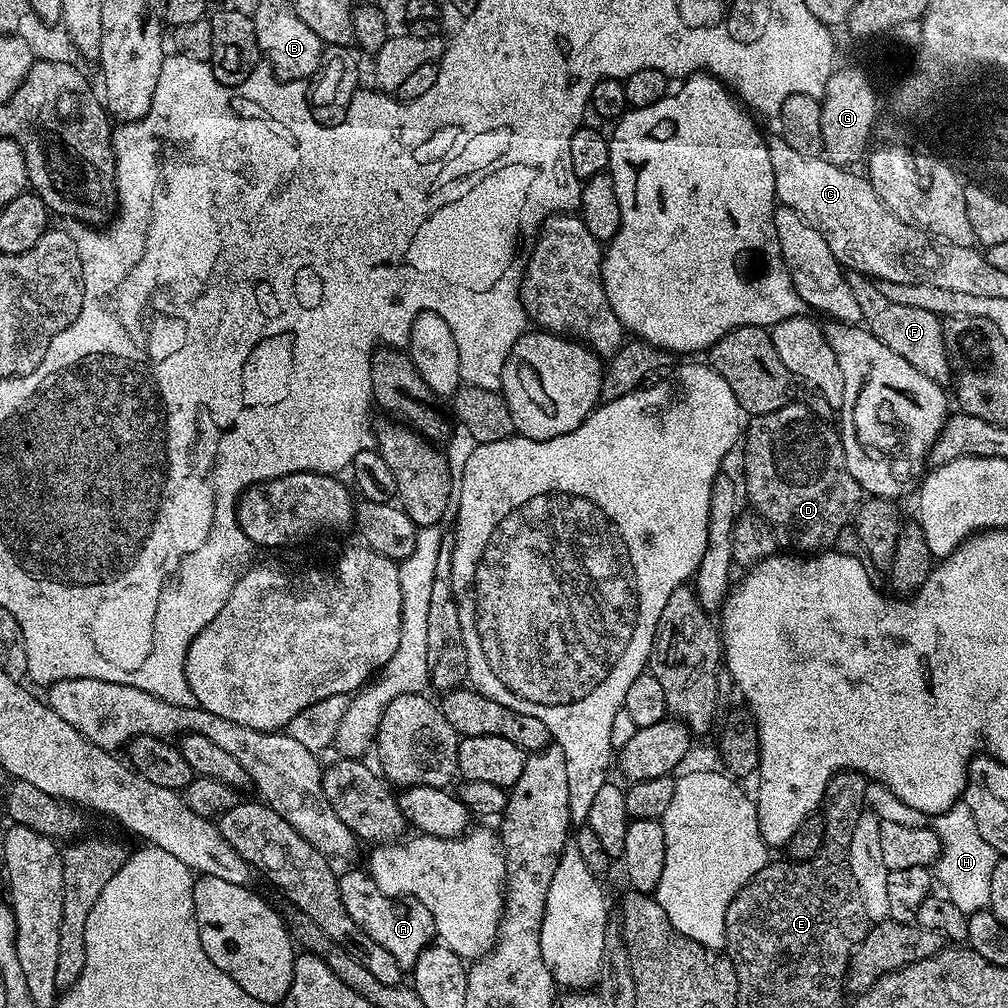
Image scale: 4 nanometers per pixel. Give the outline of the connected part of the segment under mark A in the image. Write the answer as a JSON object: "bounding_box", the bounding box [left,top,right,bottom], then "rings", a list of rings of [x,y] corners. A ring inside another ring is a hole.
{"bounding_box":[340,871,437,970],"rings":[[[367,871],[340,872],[340,893],[342,906],[346,906],[346,914],[358,922],[358,926],[372,941],[394,954],[394,962],[402,970],[411,970],[418,956],[437,939],[434,918],[430,918],[430,910],[422,906],[422,902],[407,898],[393,898],[382,894],[372,881]]]}

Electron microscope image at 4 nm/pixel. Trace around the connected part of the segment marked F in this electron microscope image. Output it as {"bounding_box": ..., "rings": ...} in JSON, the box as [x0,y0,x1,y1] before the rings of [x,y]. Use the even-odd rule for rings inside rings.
{"bounding_box":[848,272,954,386],"rings":[[[852,272],[848,276],[848,281],[854,290],[854,298],[858,301],[863,327],[874,333],[886,346],[890,346],[890,350],[902,354],[902,358],[906,358],[906,362],[910,362],[910,366],[914,366],[914,370],[918,370],[926,378],[935,380],[941,386],[947,385],[947,380],[949,383],[953,379],[954,364],[953,361],[952,364],[948,361],[950,353],[944,341],[944,325],[941,317],[930,314],[930,310],[917,310],[915,306],[902,306],[902,302],[894,302],[886,298],[883,287],[875,279],[865,276],[863,272]]]}

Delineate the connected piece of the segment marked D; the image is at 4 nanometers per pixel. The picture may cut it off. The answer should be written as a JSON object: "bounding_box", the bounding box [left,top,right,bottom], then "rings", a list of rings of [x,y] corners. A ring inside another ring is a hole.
{"bounding_box":[742,402,866,554],"rings":[[[793,402],[782,406],[782,410],[774,410],[770,414],[751,417],[746,424],[746,435],[742,440],[742,448],[743,444],[745,476],[744,482],[742,480],[742,488],[745,493],[748,491],[748,498],[746,494],[746,500],[749,500],[749,502],[756,507],[753,509],[755,509],[758,515],[776,531],[777,541],[779,541],[781,545],[796,544],[795,551],[800,554],[819,554],[825,550],[831,549],[833,545],[835,545],[832,543],[834,543],[836,539],[839,541],[844,535],[844,529],[853,523],[856,511],[860,509],[861,503],[866,496],[846,466],[846,454],[844,453],[844,447],[840,441],[839,431],[837,431],[831,423],[824,423],[819,420],[808,408],[807,403],[800,402],[799,404],[799,402]]]}

